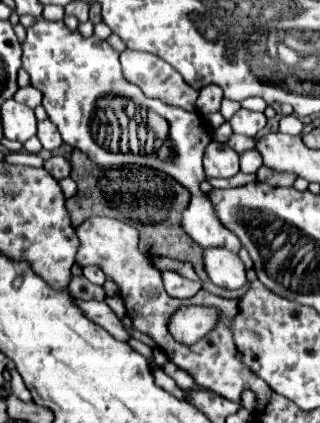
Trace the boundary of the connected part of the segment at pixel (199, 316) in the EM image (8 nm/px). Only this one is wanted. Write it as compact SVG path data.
M180 306L168 322L168 330L180 344L196 344L220 322L220 310L214 306Z

